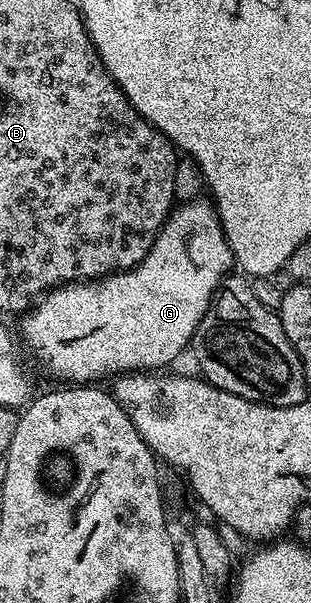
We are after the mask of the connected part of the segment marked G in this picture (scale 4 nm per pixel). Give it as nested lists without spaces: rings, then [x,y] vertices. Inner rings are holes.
[[[207,200],[185,202],[167,215],[153,248],[149,248],[145,260],[138,262],[134,270],[109,274],[102,280],[69,282],[47,291],[18,319],[17,334],[22,345],[26,349],[28,346],[36,360],[44,362],[48,372],[63,384],[95,384],[100,381],[98,378],[111,380],[132,372],[159,372],[190,347],[192,336],[213,304],[215,291],[232,270],[231,249],[214,205]]]

